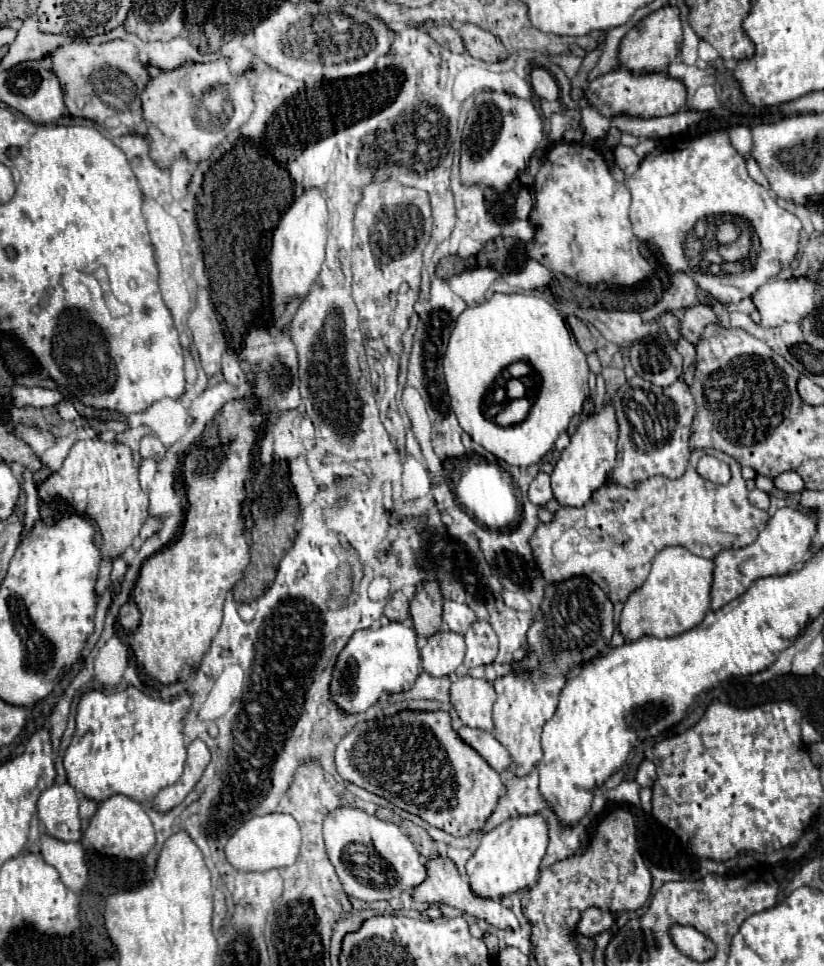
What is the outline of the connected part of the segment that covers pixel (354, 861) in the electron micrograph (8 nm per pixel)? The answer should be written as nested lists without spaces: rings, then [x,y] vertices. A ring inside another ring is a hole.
[[[338,807],[324,821],[326,853],[342,881],[344,891],[360,901],[382,901],[398,897],[404,891],[414,891],[426,879],[426,865],[412,841],[396,823],[382,821],[362,809]]]

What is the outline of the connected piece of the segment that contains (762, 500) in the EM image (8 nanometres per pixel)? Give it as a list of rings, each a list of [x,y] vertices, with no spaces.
[[[752,489],[752,491],[750,491],[750,503],[756,505],[758,509],[768,511],[768,507],[770,507],[770,497],[768,497],[768,493],[764,493],[764,491],[760,491],[760,489]]]

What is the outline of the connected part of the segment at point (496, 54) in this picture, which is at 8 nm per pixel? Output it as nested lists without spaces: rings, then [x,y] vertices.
[[[470,23],[462,25],[460,35],[464,39],[466,51],[476,59],[496,63],[496,61],[504,61],[508,57],[508,51],[502,45],[502,41],[496,35],[484,31],[484,29],[476,27],[476,25],[470,25]]]

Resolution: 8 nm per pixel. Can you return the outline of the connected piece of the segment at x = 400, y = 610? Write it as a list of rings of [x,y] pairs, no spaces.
[[[396,591],[384,609],[384,615],[390,621],[398,621],[398,623],[410,623],[410,609],[408,609],[408,599],[404,597],[402,591]]]

